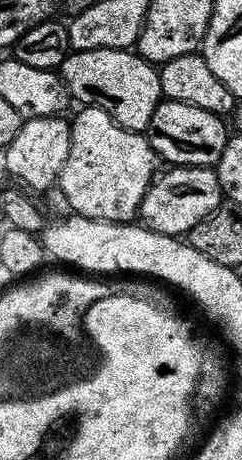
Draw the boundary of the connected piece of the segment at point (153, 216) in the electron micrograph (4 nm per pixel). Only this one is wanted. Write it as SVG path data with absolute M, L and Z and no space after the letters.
M177 165L166 171L168 173L160 172L147 189L145 199L139 205L138 216L148 229L182 238L224 200L223 188L218 172L206 165Z

